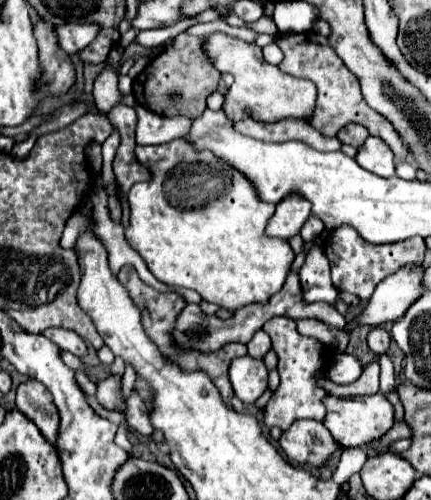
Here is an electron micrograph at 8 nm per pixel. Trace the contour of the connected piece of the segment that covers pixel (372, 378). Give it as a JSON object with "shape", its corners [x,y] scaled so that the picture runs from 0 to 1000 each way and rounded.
{"shape":[[[861,726],[856,734],[847,734],[842,750],[833,754],[814,770],[782,770],[782,766],[768,766],[763,754],[754,754],[754,742],[740,742],[735,750],[735,770],[749,774],[763,790],[777,790],[782,794],[826,794],[847,790],[870,790],[882,782],[882,732],[879,726]]]}

